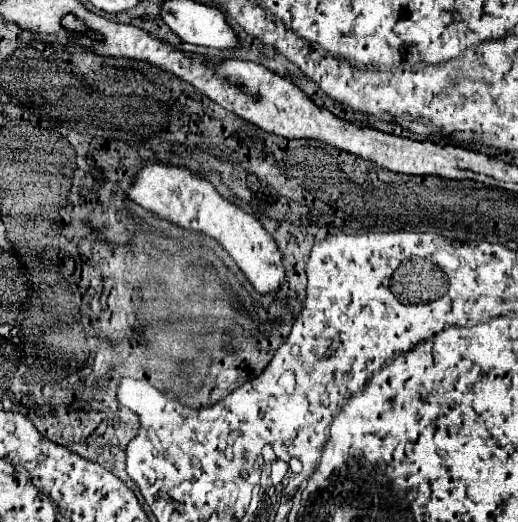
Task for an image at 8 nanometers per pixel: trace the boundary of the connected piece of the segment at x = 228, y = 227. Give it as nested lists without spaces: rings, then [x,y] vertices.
[[[162,164],[146,166],[136,176],[136,182],[128,188],[128,198],[156,216],[184,226],[190,232],[204,232],[216,238],[260,294],[278,290],[278,286],[284,282],[282,254],[278,252],[274,238],[264,228],[260,228],[256,218],[224,200],[212,184],[194,176],[190,170]]]

